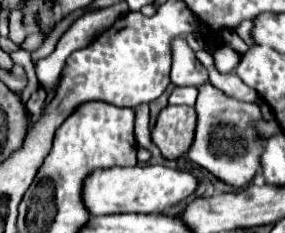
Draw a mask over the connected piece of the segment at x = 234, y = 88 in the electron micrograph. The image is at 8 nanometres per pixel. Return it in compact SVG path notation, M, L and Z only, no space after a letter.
M215 67L209 72L210 83L221 89L223 93L231 95L231 97L237 97L241 101L249 101L249 103L259 103L259 95L247 87L237 75L221 75Z

